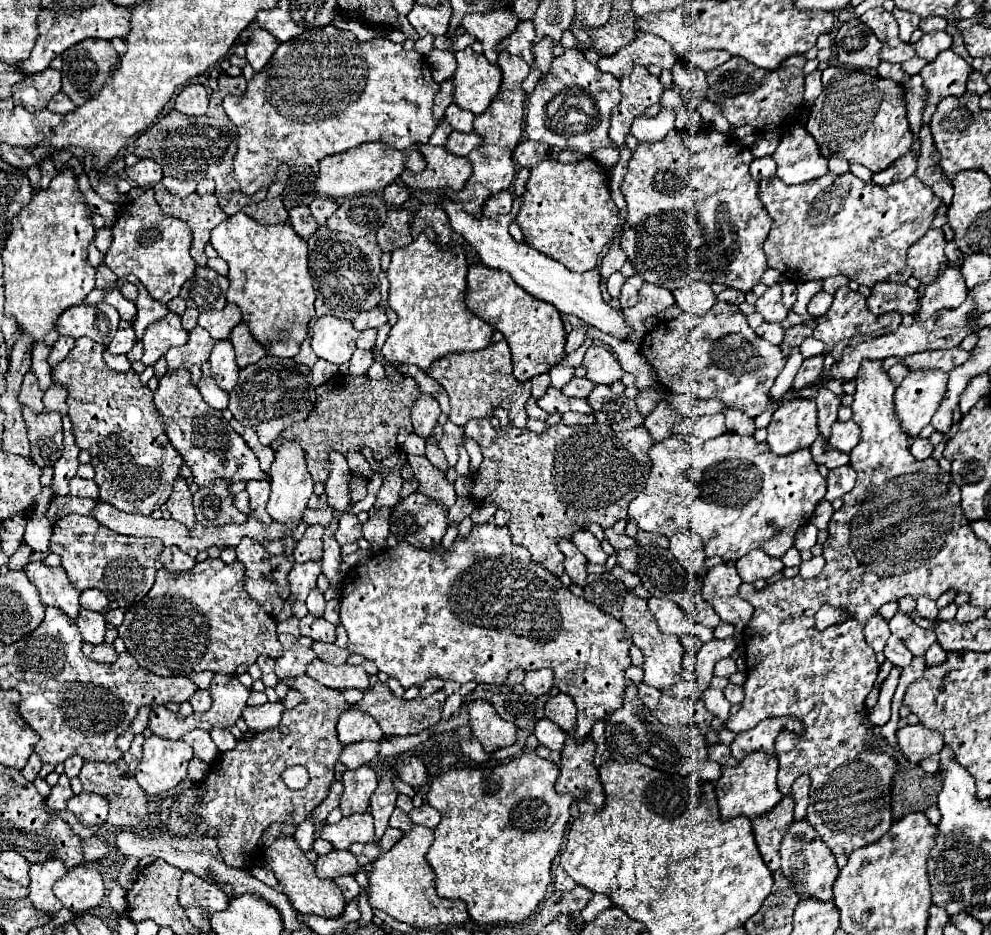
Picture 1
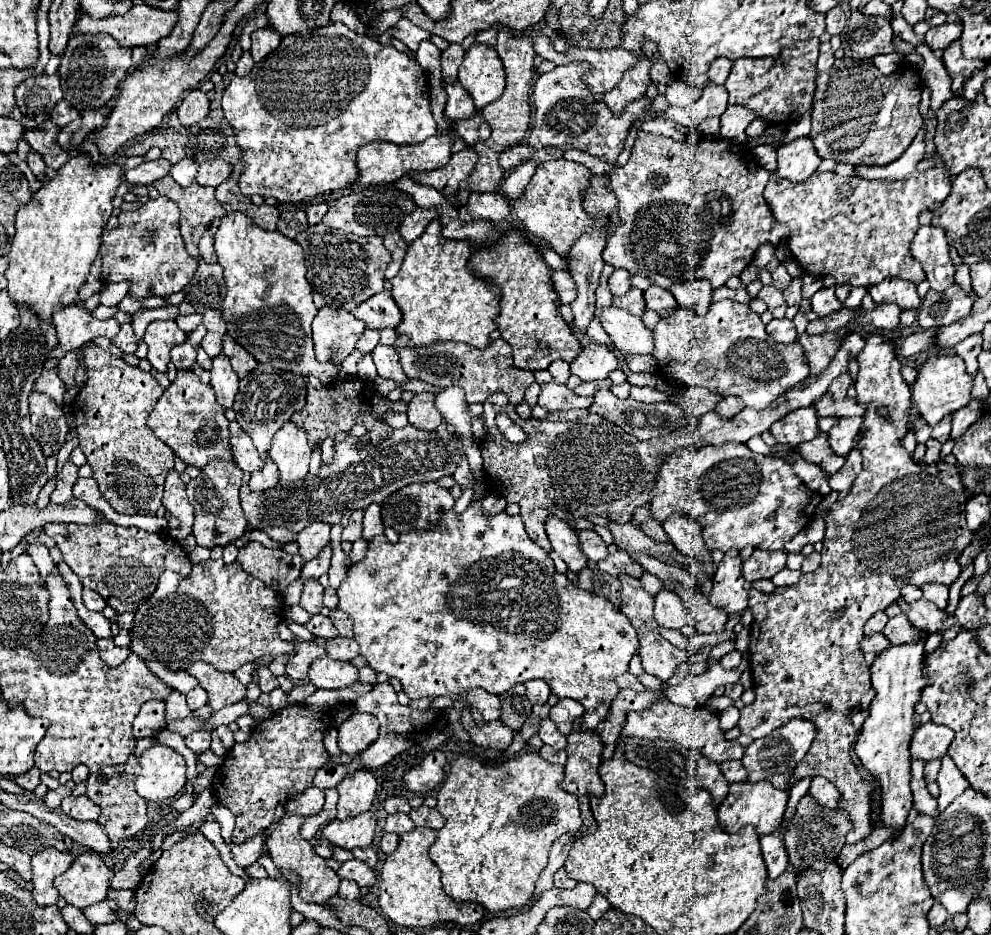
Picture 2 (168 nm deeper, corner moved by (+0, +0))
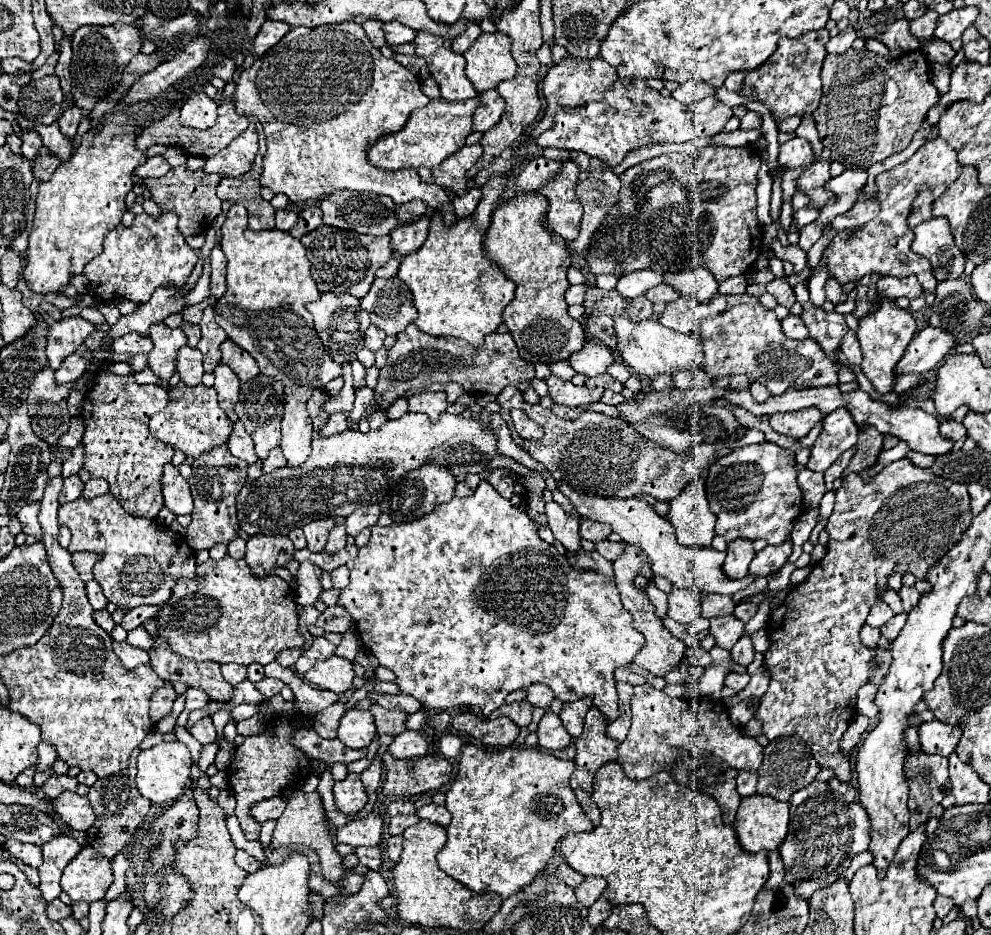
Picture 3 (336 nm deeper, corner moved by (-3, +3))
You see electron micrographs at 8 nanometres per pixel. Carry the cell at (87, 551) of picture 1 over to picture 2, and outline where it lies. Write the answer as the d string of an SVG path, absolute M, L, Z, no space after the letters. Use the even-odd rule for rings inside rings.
M105 519L99 525L49 523L43 527L43 531L57 543L63 553L63 561L79 577L81 585L95 589L117 613L135 611L139 601L147 599L157 587L157 577L161 571L171 569L179 575L191 573L187 553L169 535L149 533L137 527L121 527Z

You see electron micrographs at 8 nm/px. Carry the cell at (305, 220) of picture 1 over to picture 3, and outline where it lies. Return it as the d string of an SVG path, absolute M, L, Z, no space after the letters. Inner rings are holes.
M278 210L278 212L276 212L276 228L282 230L282 232L288 232L288 230L296 224L296 218L298 218L298 212Z

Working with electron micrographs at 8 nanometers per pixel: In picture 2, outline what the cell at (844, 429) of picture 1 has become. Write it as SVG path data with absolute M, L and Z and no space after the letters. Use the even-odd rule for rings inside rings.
M851 417L839 421L831 431L829 431L829 445L837 455L847 455L855 445L853 439L857 437L861 427L861 417Z

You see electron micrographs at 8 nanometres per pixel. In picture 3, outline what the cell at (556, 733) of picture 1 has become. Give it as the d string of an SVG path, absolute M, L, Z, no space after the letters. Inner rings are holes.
M550 710L542 716L536 734L538 734L538 744L548 750L564 750L572 742L572 736L562 726L558 714Z

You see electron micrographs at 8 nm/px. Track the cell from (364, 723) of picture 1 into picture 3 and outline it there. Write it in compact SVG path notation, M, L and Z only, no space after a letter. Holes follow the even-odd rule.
M352 708L346 710L344 716L340 718L340 728L338 728L338 738L348 746L348 748L364 748L374 740L376 726L374 726L374 716L370 710L360 710Z

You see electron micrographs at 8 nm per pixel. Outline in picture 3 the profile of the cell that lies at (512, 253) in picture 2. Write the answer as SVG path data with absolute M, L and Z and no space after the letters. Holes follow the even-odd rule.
M516 194L494 210L484 244L488 258L492 258L492 262L496 262L518 286L516 296L502 312L502 318L520 350L520 356L532 364L568 360L586 344L586 334L582 326L568 316L568 304L564 300L570 286L566 272L572 266L572 256L566 240L548 230L546 212L548 200L542 194Z

